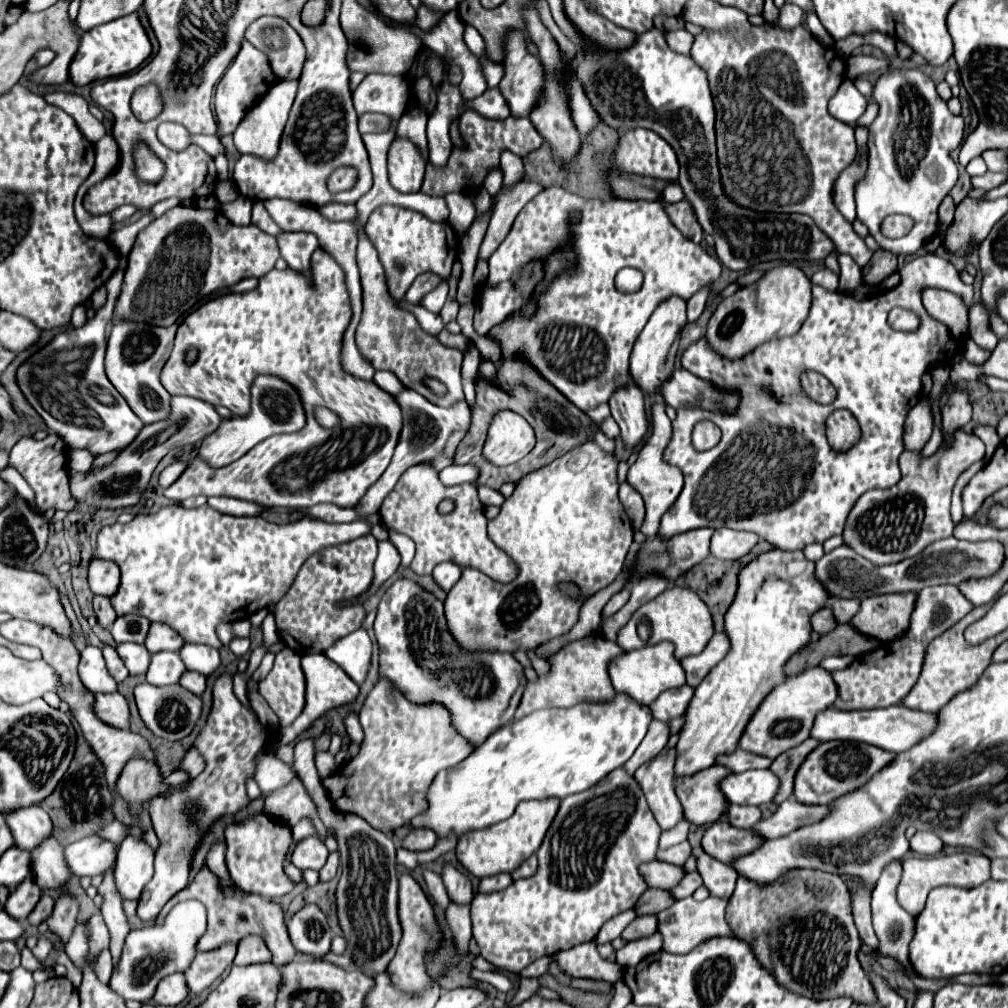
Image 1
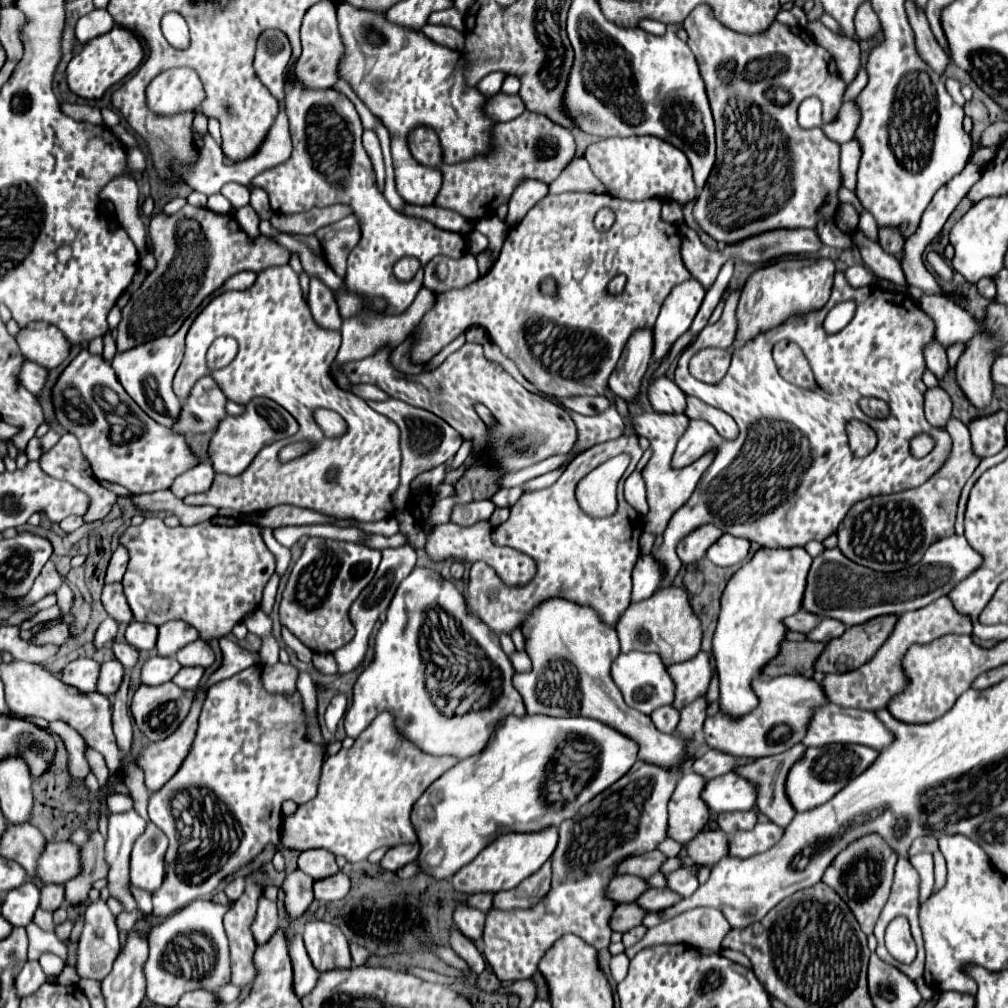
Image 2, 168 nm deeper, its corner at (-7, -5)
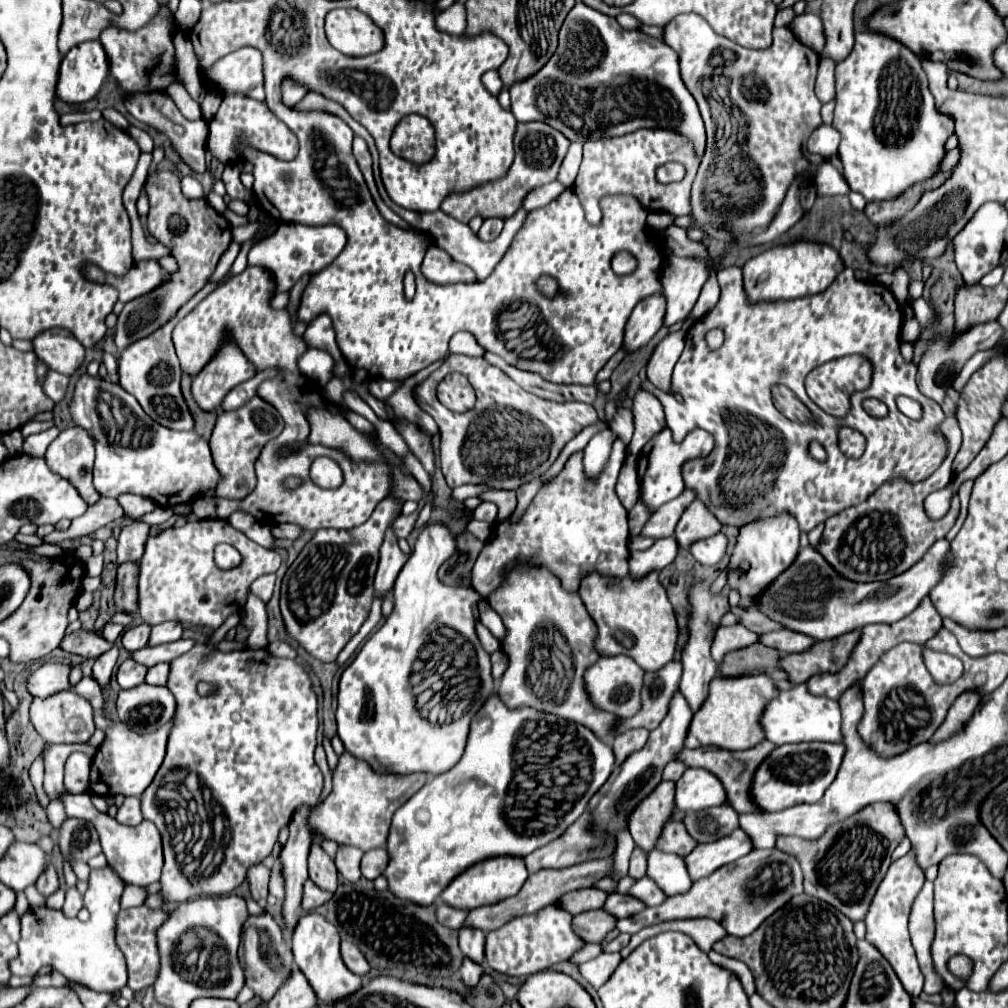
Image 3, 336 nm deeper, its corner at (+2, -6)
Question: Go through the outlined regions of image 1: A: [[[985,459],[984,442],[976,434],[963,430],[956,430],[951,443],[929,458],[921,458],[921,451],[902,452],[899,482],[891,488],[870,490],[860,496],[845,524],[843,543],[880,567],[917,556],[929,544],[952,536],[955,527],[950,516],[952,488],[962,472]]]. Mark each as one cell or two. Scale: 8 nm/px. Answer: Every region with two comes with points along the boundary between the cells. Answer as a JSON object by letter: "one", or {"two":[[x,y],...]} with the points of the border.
{"A":"one"}

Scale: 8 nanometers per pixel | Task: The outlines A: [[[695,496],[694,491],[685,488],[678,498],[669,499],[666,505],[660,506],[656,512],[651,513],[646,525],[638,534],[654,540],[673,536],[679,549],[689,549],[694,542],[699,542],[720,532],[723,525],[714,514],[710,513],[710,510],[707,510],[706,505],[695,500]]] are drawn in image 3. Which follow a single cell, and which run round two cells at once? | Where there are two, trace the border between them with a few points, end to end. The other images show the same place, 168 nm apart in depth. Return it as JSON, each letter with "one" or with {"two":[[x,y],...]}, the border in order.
{"A":{"two":[[694,498],[683,510],[674,528],[673,535]]}}

